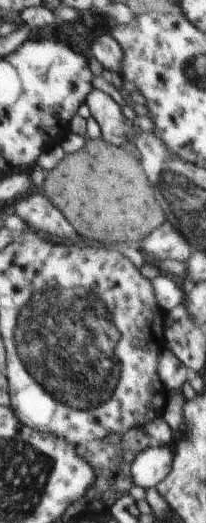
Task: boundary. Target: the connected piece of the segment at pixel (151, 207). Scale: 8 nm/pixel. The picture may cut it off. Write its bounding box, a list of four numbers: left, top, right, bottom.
[44,137,166,245]

